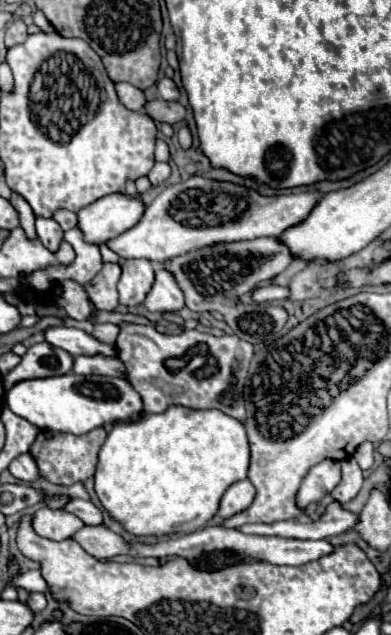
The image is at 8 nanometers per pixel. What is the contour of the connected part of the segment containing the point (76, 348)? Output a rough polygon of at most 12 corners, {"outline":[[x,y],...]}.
{"outline":[[51,326],[45,340],[51,346],[79,354],[111,354],[115,346],[95,340],[91,334]]}

